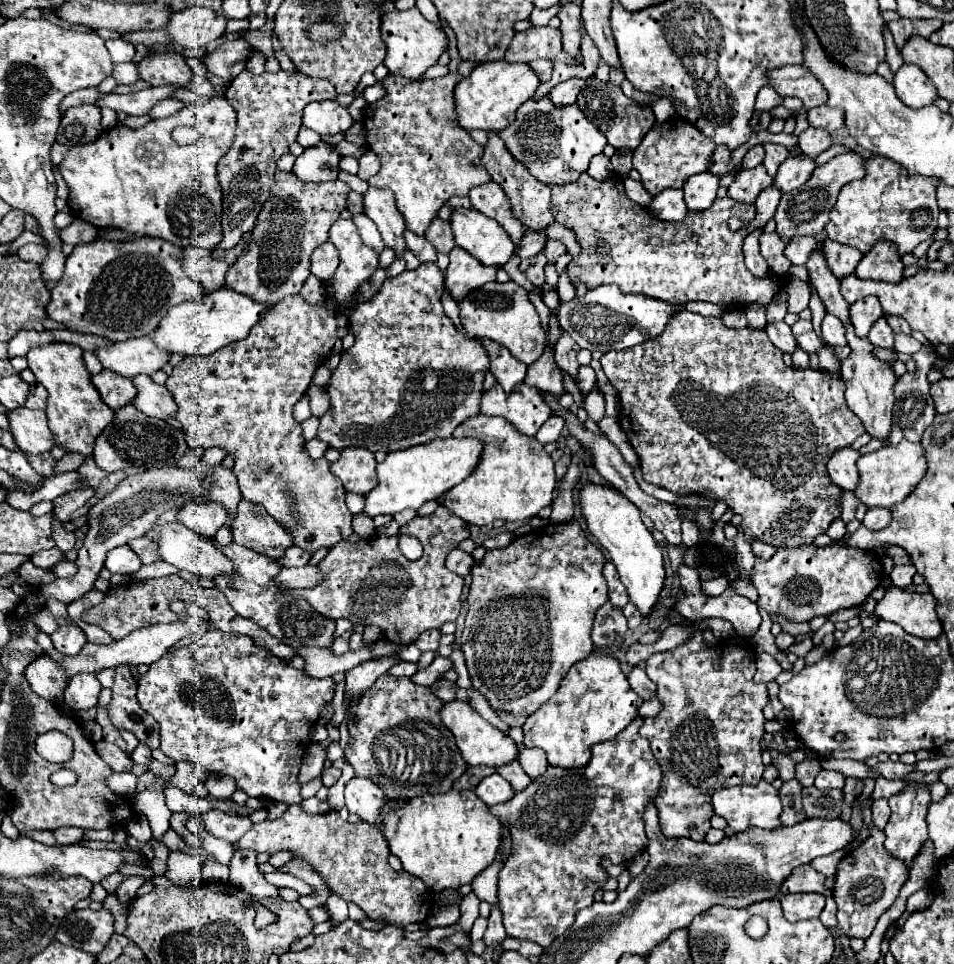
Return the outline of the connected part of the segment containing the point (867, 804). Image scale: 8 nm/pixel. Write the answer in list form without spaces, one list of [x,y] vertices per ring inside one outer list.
[[[854,799],[852,807],[860,805],[866,827],[870,827],[870,837],[852,849],[836,867],[836,883],[834,883],[834,901],[838,903],[838,927],[848,937],[868,939],[878,917],[896,901],[900,887],[908,879],[906,863],[898,863],[898,859],[886,859],[884,851],[884,831],[874,827],[872,823],[872,799]]]

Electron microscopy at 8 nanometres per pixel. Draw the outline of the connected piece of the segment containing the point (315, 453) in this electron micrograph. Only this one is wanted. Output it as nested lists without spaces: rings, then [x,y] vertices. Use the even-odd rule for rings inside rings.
[[[312,439],[312,441],[306,443],[306,451],[308,451],[308,455],[310,455],[312,459],[320,459],[326,449],[328,449],[328,445],[322,443],[320,439]]]

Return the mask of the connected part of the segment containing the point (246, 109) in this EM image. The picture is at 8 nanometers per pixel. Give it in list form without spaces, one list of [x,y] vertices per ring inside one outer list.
[[[244,69],[242,75],[230,81],[224,97],[238,113],[232,147],[218,163],[218,181],[224,195],[224,239],[218,247],[230,249],[256,225],[256,217],[268,201],[272,185],[276,183],[276,161],[290,151],[290,143],[298,137],[304,107],[312,101],[336,99],[336,91],[328,79],[314,79],[300,71],[288,73],[280,69],[278,73],[266,71],[262,75],[254,75]]]

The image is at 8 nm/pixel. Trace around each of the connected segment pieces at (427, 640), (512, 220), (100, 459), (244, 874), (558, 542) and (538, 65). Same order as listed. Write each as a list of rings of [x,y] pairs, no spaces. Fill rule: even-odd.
[[[430,629],[430,631],[424,631],[416,641],[414,645],[424,653],[424,651],[436,651],[438,649],[438,639],[440,639],[440,631],[438,629]]]
[[[490,181],[490,183],[484,183],[484,185],[472,187],[468,197],[470,197],[474,209],[478,209],[484,215],[496,219],[504,227],[504,231],[510,235],[510,239],[516,247],[516,253],[518,253],[520,251],[520,241],[526,233],[526,225],[518,217],[514,217],[512,205],[510,205],[504,189],[498,187],[498,183]]]
[[[124,405],[116,409],[114,421],[100,433],[94,447],[94,461],[104,471],[120,471],[126,467],[138,467],[146,471],[150,467],[168,467],[174,465],[188,451],[186,439],[180,429],[170,427],[162,419],[142,415],[134,405]]]
[[[236,851],[230,863],[230,883],[256,899],[278,897],[278,887],[266,883],[262,873],[254,873],[256,853]]]
[[[568,521],[568,523],[558,523],[558,525],[546,525],[546,527],[532,529],[530,533],[526,533],[522,537],[516,537],[508,547],[490,549],[490,551],[486,551],[484,559],[472,567],[472,585],[470,585],[470,591],[468,591],[468,615],[466,615],[466,627],[462,631],[460,647],[462,647],[464,657],[466,657],[472,687],[478,689],[486,697],[486,701],[490,703],[492,709],[506,711],[514,717],[530,717],[532,713],[538,711],[538,707],[542,707],[546,703],[546,699],[550,699],[558,691],[560,681],[570,671],[570,667],[574,663],[582,661],[586,655],[590,655],[594,651],[594,645],[592,645],[592,639],[590,639],[594,613],[596,613],[598,607],[602,607],[608,601],[608,587],[606,587],[606,579],[602,575],[604,563],[606,563],[604,553],[592,541],[588,541],[582,527],[576,521]]]
[[[534,61],[534,63],[530,63],[530,67],[540,75],[540,81],[542,81],[542,83],[546,83],[546,81],[550,79],[552,63],[548,63],[548,61]]]

